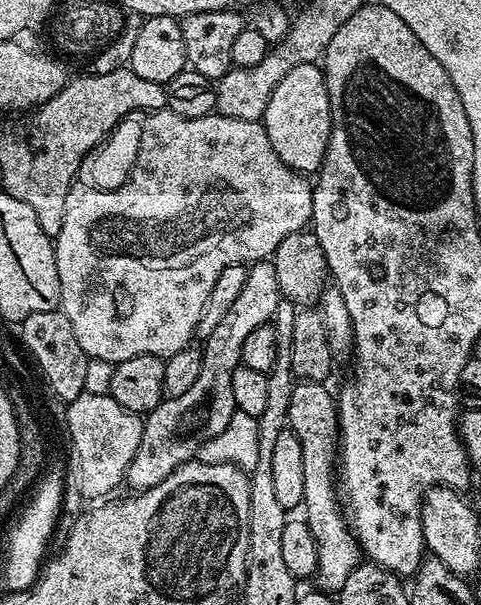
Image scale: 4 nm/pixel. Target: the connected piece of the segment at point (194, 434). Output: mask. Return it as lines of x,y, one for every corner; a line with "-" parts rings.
265,259
249,265
240,295
236,302
232,302
232,310
228,310
216,325
216,330
204,338
206,348
201,349
200,378
196,378
184,394
163,399
152,411
145,413
140,446
126,472
125,483
131,484
131,489
145,490
156,486
180,465
195,459
198,448
206,440
216,438
225,430
236,411
232,398
232,370
242,363
244,342
256,326
273,321
277,306
283,299
273,263

